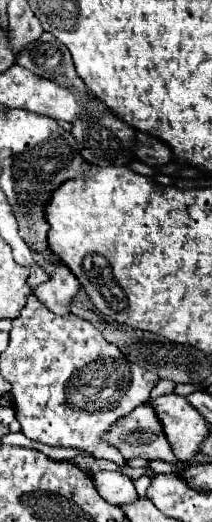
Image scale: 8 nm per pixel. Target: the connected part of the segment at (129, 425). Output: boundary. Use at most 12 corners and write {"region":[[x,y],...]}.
{"region":[[145,404],[105,434],[125,460],[175,454],[155,410]]}

